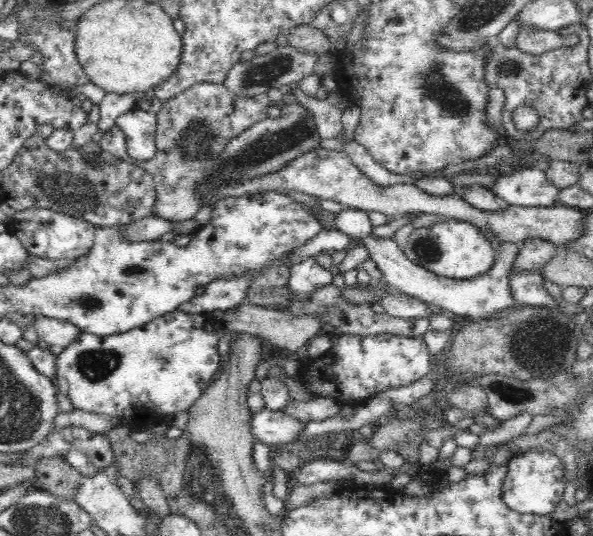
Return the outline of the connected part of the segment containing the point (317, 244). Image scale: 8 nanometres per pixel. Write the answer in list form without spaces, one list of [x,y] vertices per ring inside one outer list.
[[[321,229],[317,236],[308,240],[305,246],[301,246],[301,248],[295,249],[295,252],[287,254],[285,259],[293,264],[303,258],[314,257],[320,253],[336,250],[345,251],[351,243],[351,237],[337,229]]]

